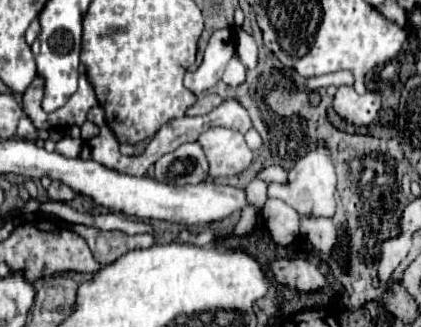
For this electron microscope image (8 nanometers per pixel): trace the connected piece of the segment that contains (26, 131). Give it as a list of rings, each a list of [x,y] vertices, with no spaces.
[[[23,115],[21,121],[19,121],[17,135],[19,135],[21,139],[27,139],[27,141],[35,141],[35,139],[47,141],[47,139],[49,139],[49,131],[47,131],[47,129],[37,129],[25,115]]]

